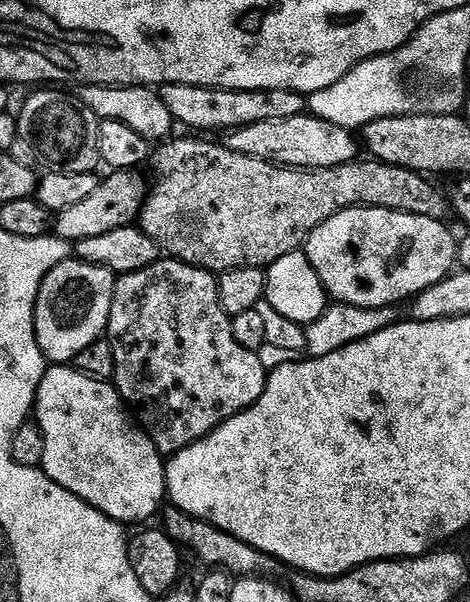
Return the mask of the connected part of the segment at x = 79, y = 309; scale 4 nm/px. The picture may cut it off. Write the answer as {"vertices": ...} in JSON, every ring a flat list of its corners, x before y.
{"vertices":[[71,259,52,267,44,279,44,283,38,292,38,301,34,304,34,330,40,351,50,363,73,362,84,347,96,343,107,332,110,324,110,312,112,311,112,299,114,298,114,283,116,274,111,269,96,267,87,261]]}

